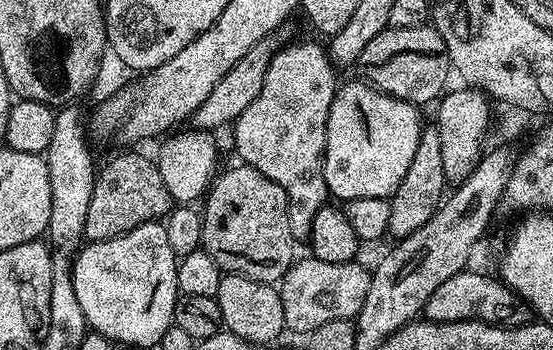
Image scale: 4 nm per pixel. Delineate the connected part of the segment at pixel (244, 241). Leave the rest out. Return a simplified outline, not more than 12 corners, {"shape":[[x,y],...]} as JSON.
{"shape":[[243,162],[202,207],[225,273],[275,285],[294,263],[286,190]]}

